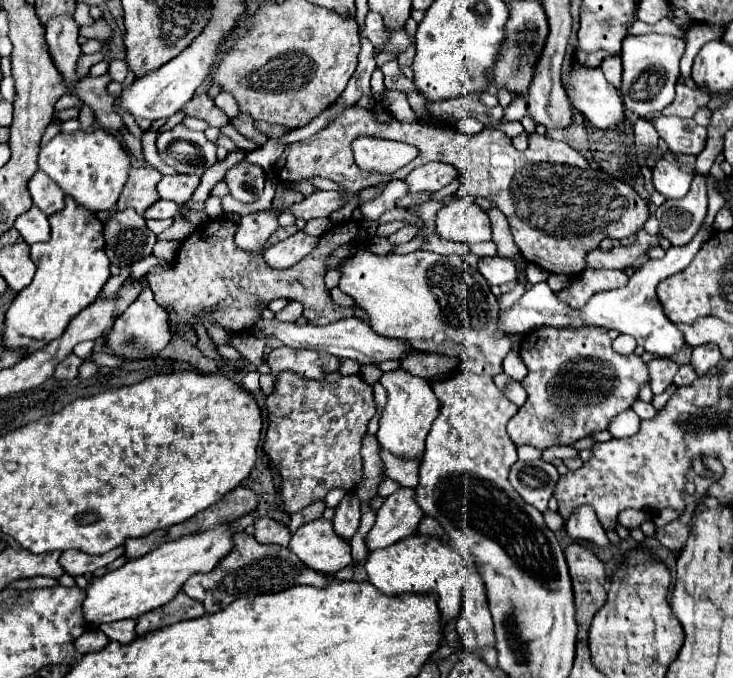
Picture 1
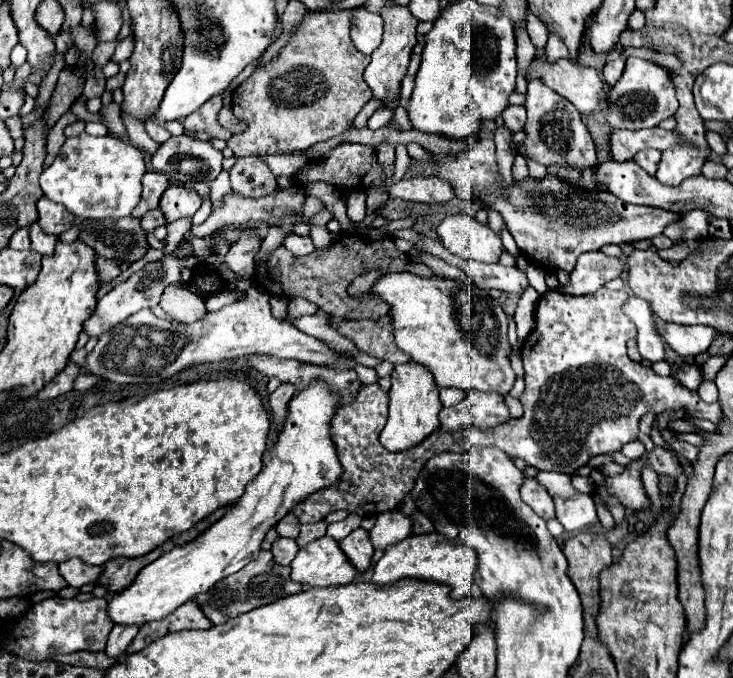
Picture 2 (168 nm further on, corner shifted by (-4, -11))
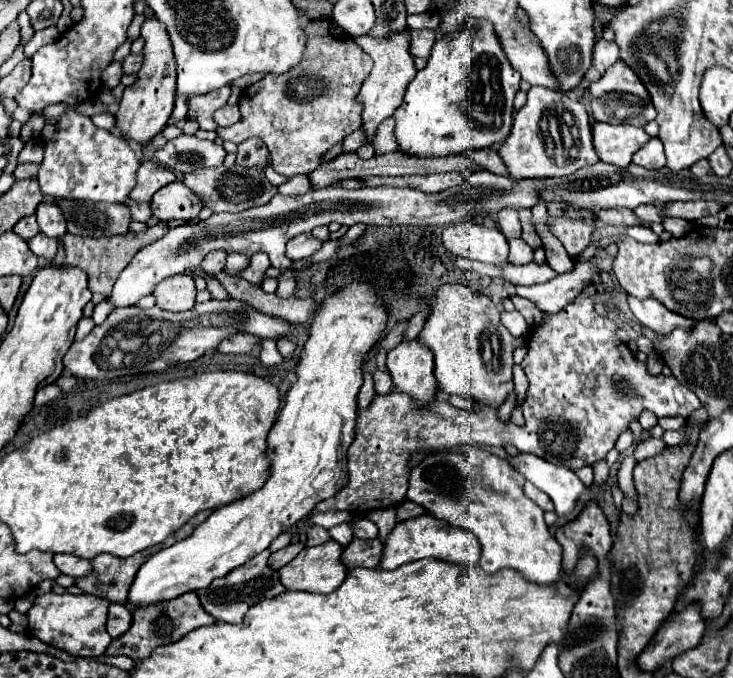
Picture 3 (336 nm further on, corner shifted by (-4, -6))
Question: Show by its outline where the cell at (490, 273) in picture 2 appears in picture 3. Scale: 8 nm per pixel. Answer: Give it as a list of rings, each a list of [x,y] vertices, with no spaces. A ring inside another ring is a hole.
[[[506,264],[504,268],[504,280],[508,280],[510,284],[522,284],[522,286],[530,286],[530,284],[542,284],[548,282],[556,276],[556,272],[548,266],[548,264],[524,264],[524,266],[514,266],[514,264]]]

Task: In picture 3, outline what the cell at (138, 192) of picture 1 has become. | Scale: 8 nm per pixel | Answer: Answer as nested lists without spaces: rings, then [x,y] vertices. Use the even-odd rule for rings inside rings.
[[[142,162],[136,174],[136,186],[130,194],[136,202],[150,202],[156,190],[176,180],[176,174],[172,174],[168,168],[160,166],[158,162]]]

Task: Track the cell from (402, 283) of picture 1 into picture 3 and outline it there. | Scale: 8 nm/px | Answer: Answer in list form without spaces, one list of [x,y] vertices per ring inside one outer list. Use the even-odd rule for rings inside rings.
[[[444,284],[430,302],[430,318],[426,320],[418,338],[422,344],[426,344],[434,352],[434,376],[444,394],[448,394],[448,396],[458,394],[462,398],[476,400],[482,406],[498,408],[514,390],[512,352],[518,346],[518,338],[514,338],[500,324],[500,312],[488,296],[476,294],[464,284]]]

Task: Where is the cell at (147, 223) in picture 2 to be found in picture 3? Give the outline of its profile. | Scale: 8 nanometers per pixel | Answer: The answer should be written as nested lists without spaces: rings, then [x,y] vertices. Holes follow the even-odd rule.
[[[128,198],[128,202],[124,202],[130,210],[132,210],[132,220],[138,220],[138,222],[146,222],[152,212],[150,212],[150,204],[148,202],[134,202],[132,198]]]

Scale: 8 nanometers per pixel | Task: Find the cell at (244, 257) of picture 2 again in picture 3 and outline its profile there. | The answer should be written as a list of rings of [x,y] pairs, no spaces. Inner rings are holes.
[[[224,250],[208,252],[208,256],[204,256],[204,260],[202,260],[202,268],[208,274],[218,274],[224,268],[224,260],[226,260],[226,252]]]

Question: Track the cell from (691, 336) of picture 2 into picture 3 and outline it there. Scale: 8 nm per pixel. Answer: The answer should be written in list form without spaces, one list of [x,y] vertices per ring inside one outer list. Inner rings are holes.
[[[628,296],[628,306],[632,310],[632,314],[636,316],[636,320],[654,330],[656,334],[670,334],[674,328],[684,328],[684,330],[692,330],[692,326],[696,322],[692,322],[690,318],[684,318],[680,314],[672,314],[672,310],[668,310],[666,306],[660,306],[660,302],[656,302],[656,298],[632,298]]]

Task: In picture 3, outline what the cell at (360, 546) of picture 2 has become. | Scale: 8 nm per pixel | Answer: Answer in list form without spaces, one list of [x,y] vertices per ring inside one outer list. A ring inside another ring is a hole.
[[[354,538],[342,552],[342,562],[346,568],[378,568],[382,558],[382,542],[374,540],[360,540]]]

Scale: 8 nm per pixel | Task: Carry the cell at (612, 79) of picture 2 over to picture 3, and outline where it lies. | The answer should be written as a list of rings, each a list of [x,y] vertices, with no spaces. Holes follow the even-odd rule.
[[[598,40],[594,44],[594,68],[604,74],[612,64],[618,62],[618,46],[616,42],[608,42],[608,40]]]

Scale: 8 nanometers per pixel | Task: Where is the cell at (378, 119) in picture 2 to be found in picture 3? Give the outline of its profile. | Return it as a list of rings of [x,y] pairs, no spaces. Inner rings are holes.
[[[356,130],[356,132],[352,132],[348,138],[342,140],[342,152],[344,152],[344,154],[356,152],[362,144],[364,144],[364,132],[362,132],[362,130]]]

